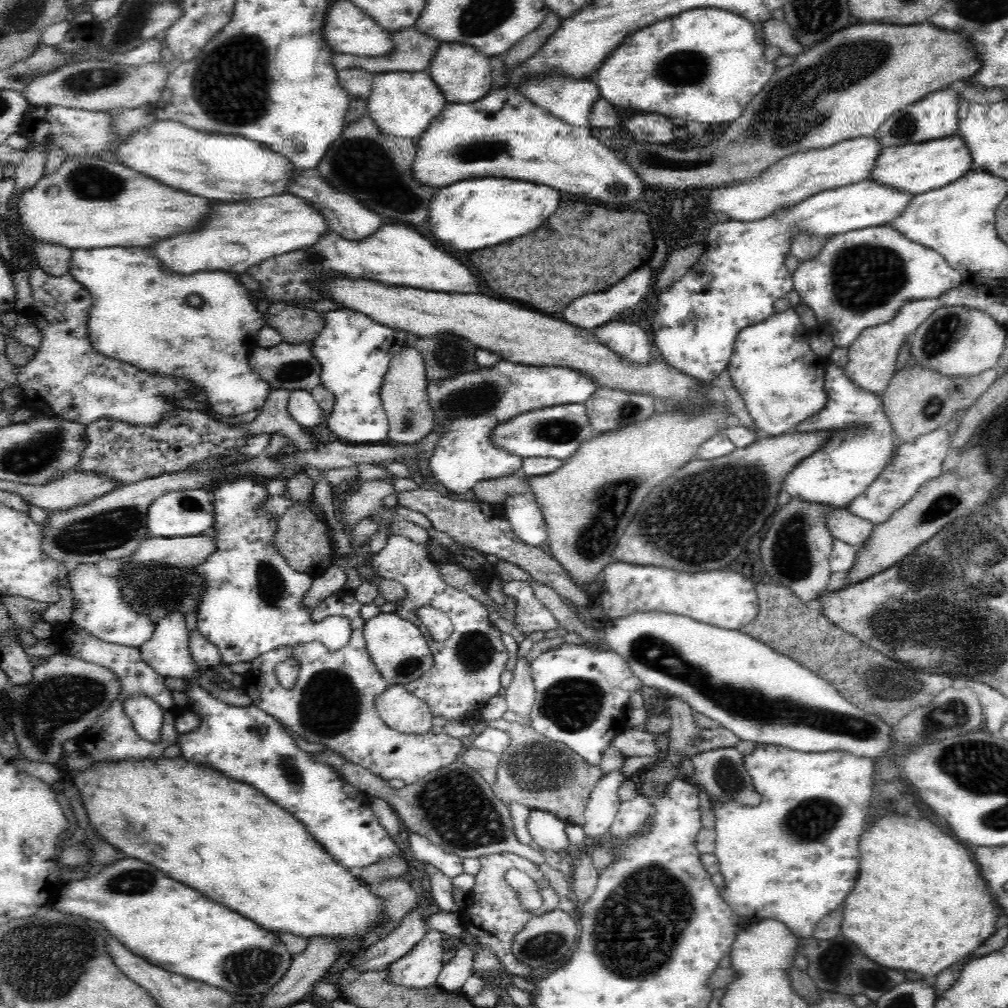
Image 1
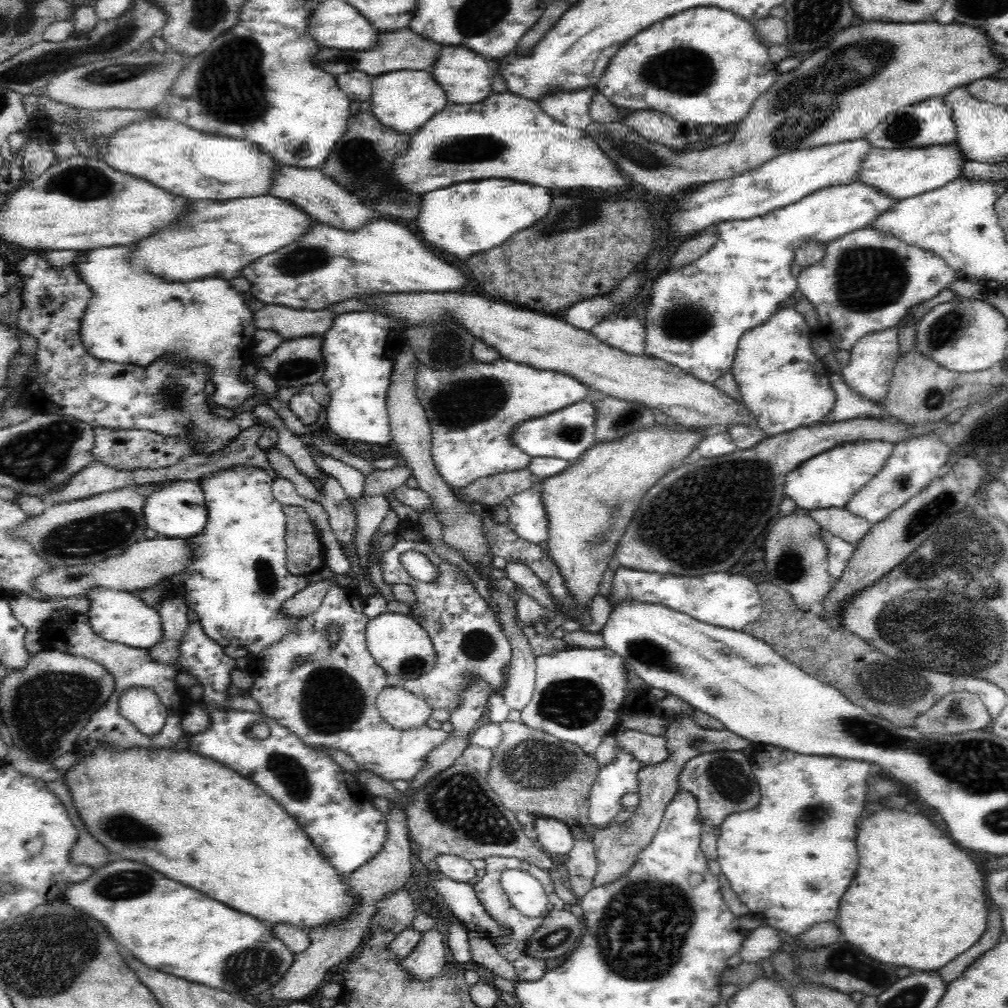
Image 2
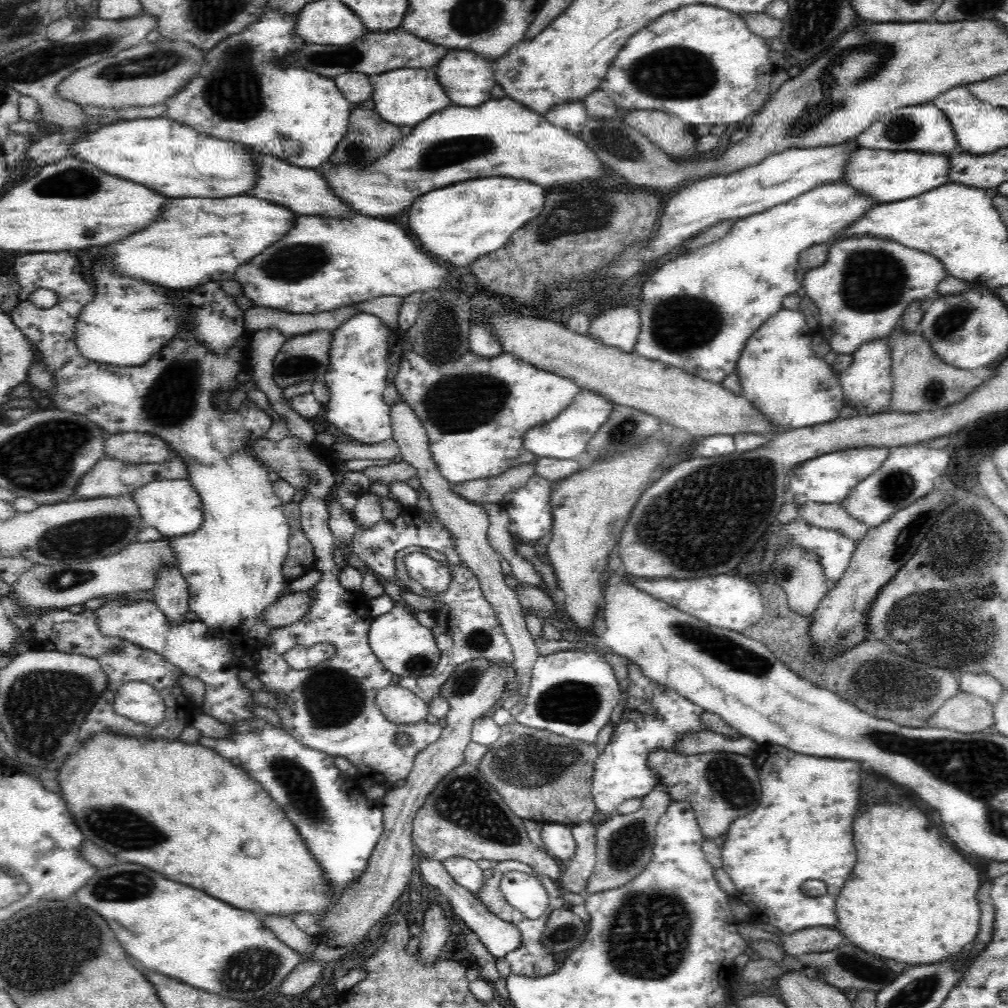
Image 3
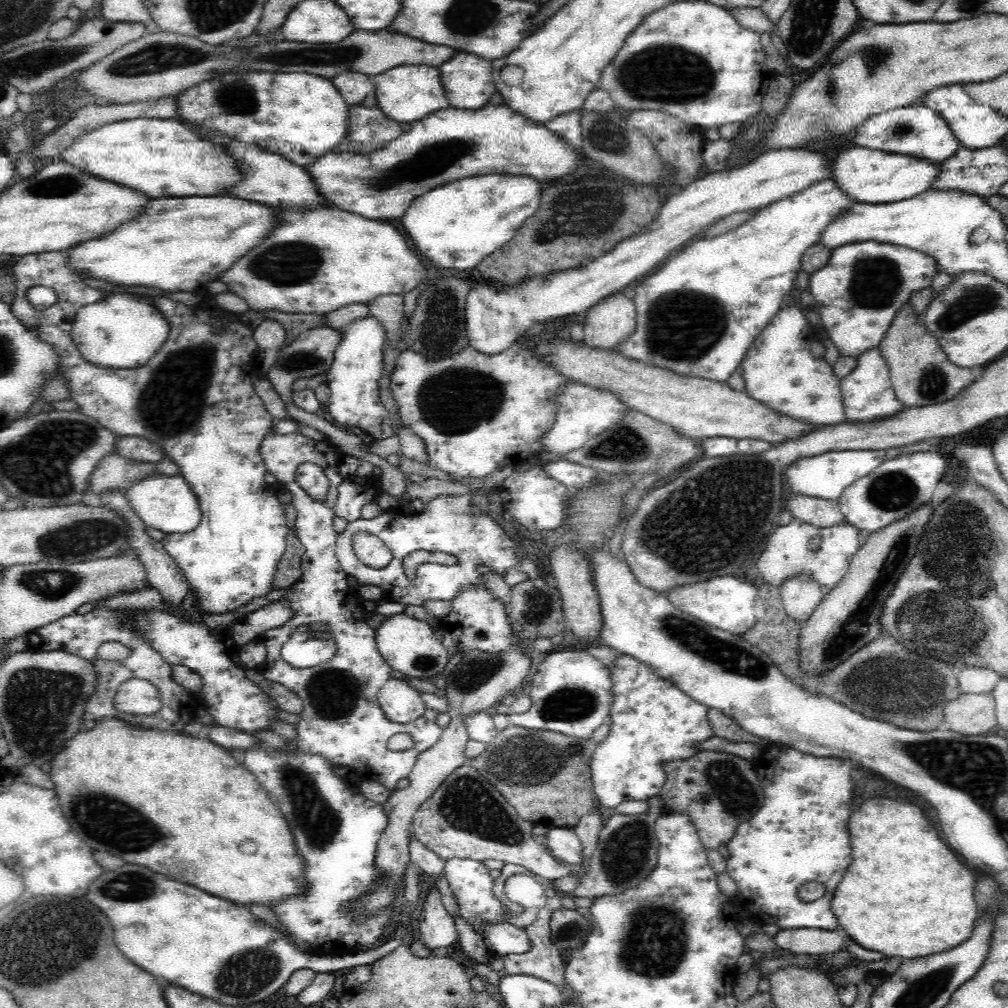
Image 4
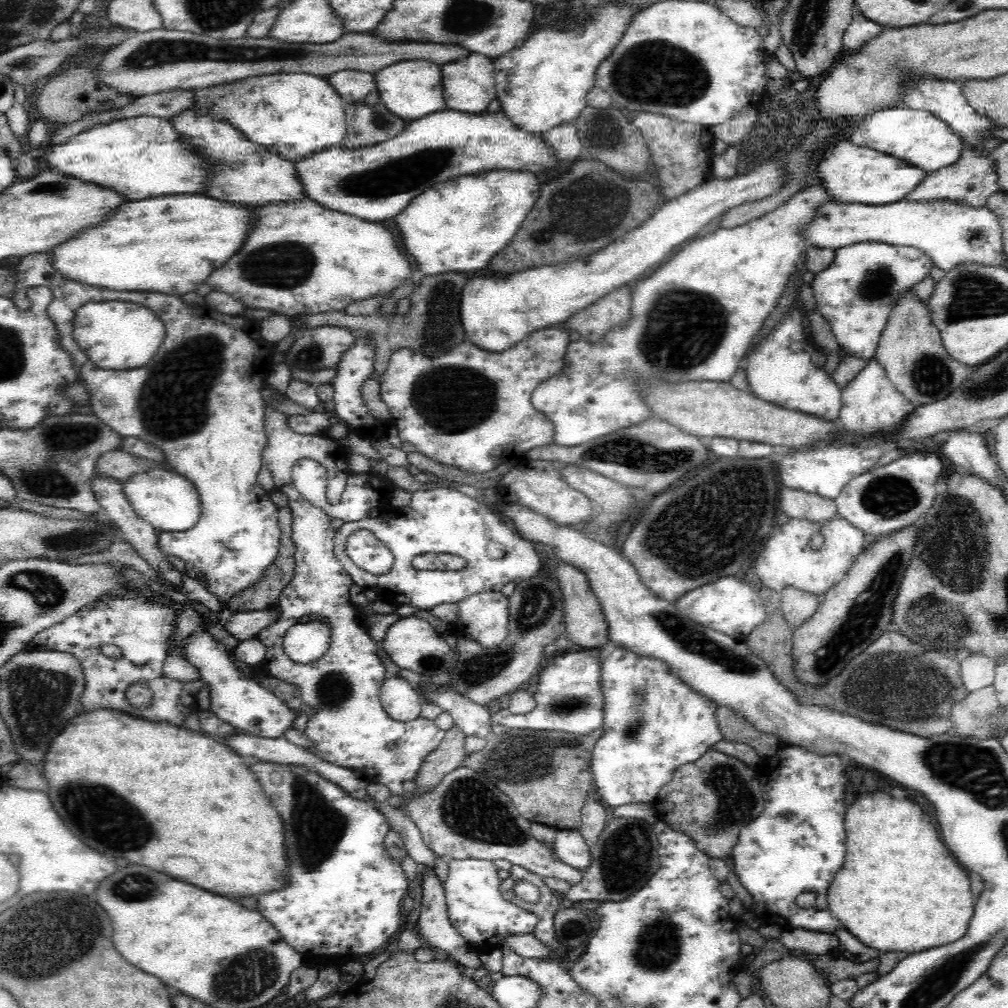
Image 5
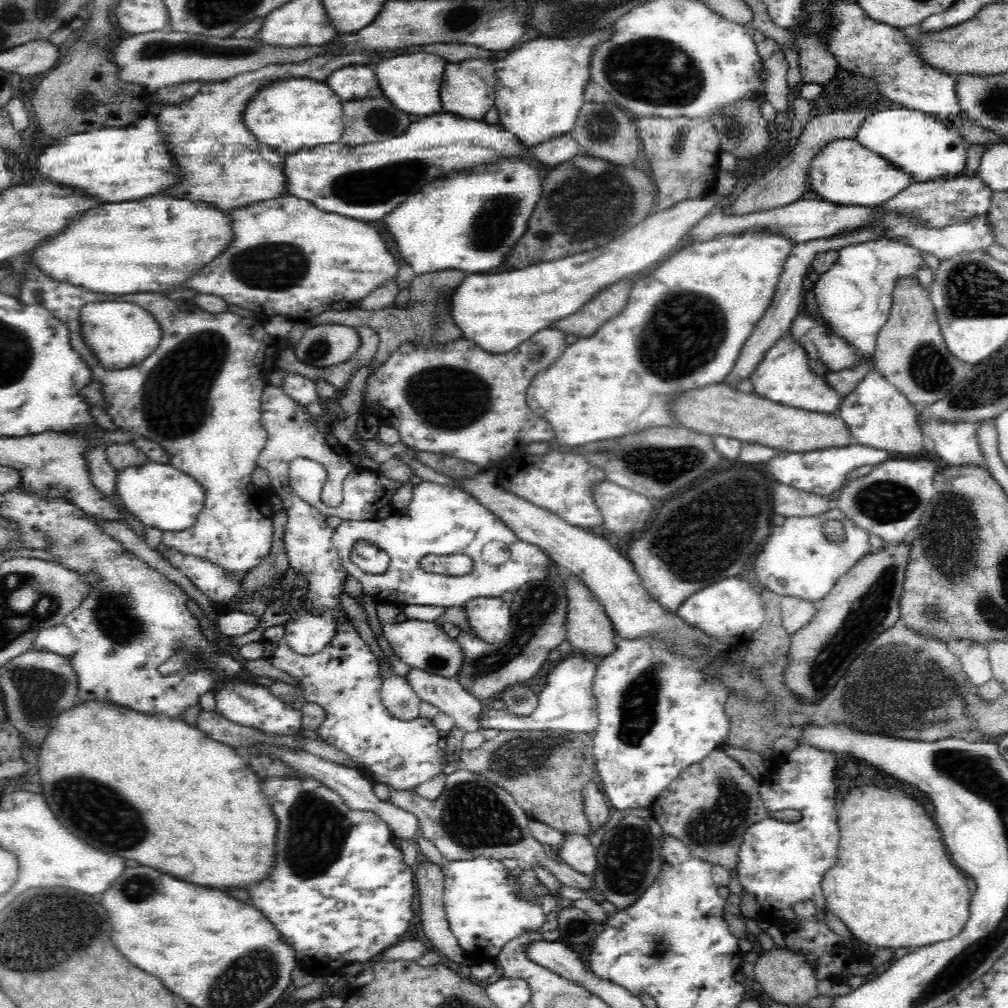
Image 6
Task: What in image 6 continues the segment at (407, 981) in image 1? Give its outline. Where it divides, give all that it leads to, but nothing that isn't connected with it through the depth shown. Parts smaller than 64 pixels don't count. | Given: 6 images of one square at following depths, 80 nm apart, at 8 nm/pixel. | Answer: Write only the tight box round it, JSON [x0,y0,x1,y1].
[416,858,472,967]

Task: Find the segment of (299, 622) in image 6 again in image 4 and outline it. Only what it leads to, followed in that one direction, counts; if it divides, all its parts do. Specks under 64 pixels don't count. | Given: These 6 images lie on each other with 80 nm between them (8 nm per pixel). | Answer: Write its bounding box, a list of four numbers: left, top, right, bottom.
[281,627,335,668]

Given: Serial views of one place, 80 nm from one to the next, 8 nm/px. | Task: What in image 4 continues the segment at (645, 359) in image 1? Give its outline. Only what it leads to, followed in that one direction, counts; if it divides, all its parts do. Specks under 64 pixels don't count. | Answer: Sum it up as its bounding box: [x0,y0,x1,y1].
[582,294,637,348]

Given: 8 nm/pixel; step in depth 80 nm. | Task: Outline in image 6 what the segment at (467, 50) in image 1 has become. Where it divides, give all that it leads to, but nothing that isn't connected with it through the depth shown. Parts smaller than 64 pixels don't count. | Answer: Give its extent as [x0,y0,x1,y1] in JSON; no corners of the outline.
[440,58,495,120]

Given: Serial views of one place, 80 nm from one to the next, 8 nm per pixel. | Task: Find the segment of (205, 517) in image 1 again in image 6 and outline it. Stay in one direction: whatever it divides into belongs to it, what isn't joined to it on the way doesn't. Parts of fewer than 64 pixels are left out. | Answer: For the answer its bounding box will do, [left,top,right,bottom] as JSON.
[115,461,205,532]

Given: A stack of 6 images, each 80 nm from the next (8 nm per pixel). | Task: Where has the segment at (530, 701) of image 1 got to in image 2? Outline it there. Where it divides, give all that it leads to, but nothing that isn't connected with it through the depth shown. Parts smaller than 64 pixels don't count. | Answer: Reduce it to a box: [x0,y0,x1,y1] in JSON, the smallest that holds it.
[492,593,535,712]

